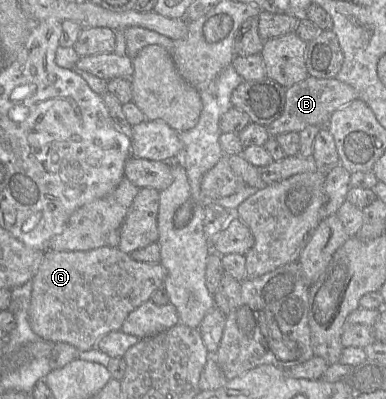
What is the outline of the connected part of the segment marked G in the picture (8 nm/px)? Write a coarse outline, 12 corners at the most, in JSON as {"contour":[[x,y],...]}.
{"contour":[[118,247],[47,249],[31,329],[96,348],[165,281]]}

